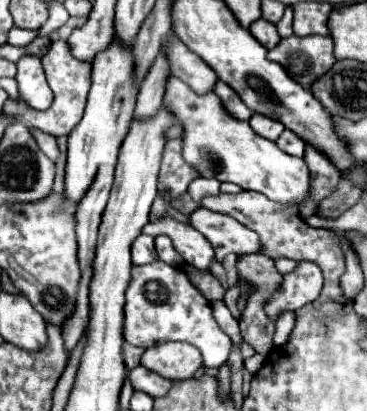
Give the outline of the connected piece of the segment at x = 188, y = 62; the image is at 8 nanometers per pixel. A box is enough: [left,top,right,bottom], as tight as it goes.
[166,37,218,95]

